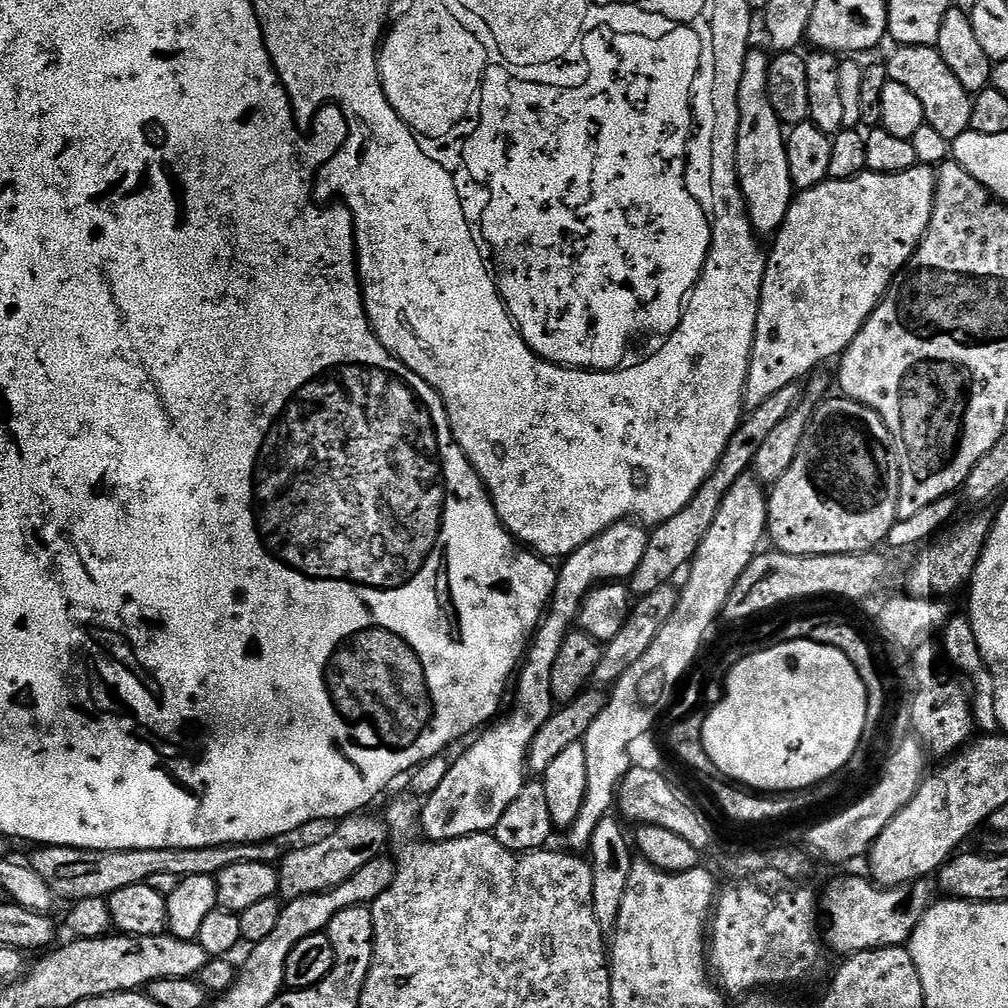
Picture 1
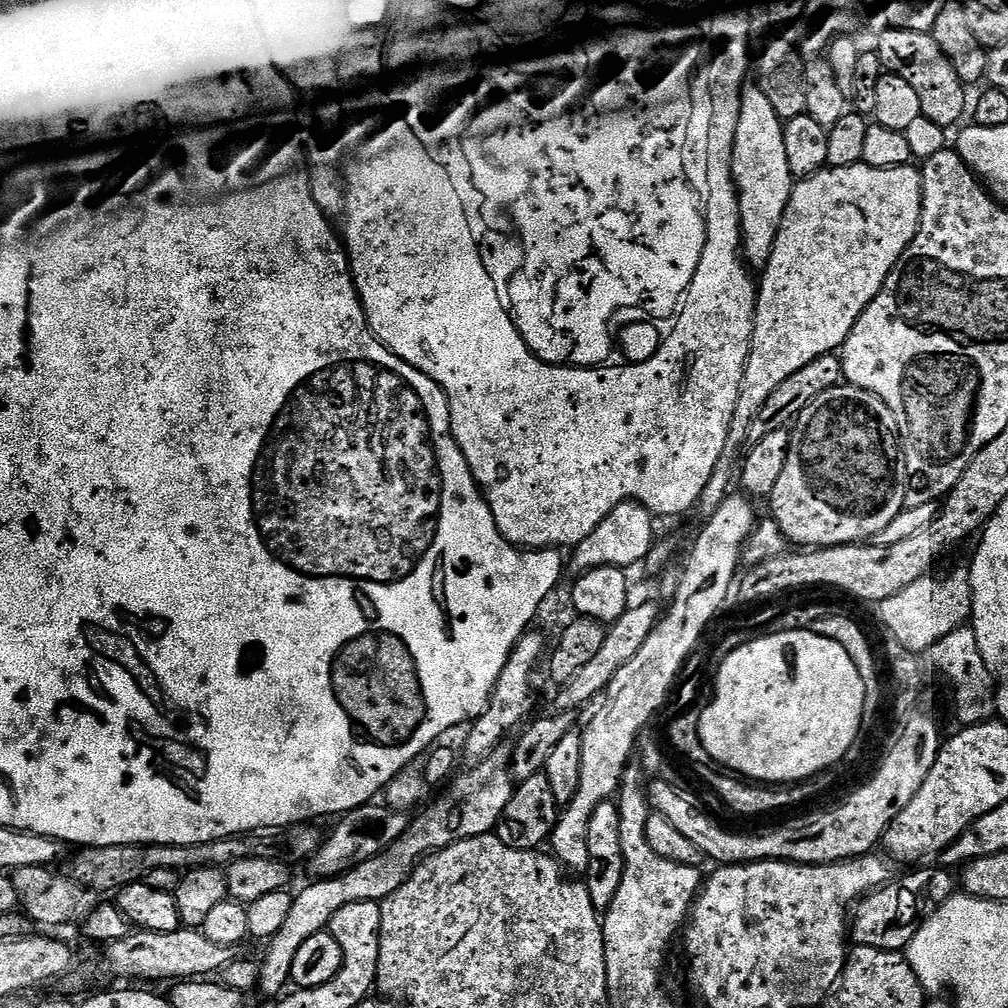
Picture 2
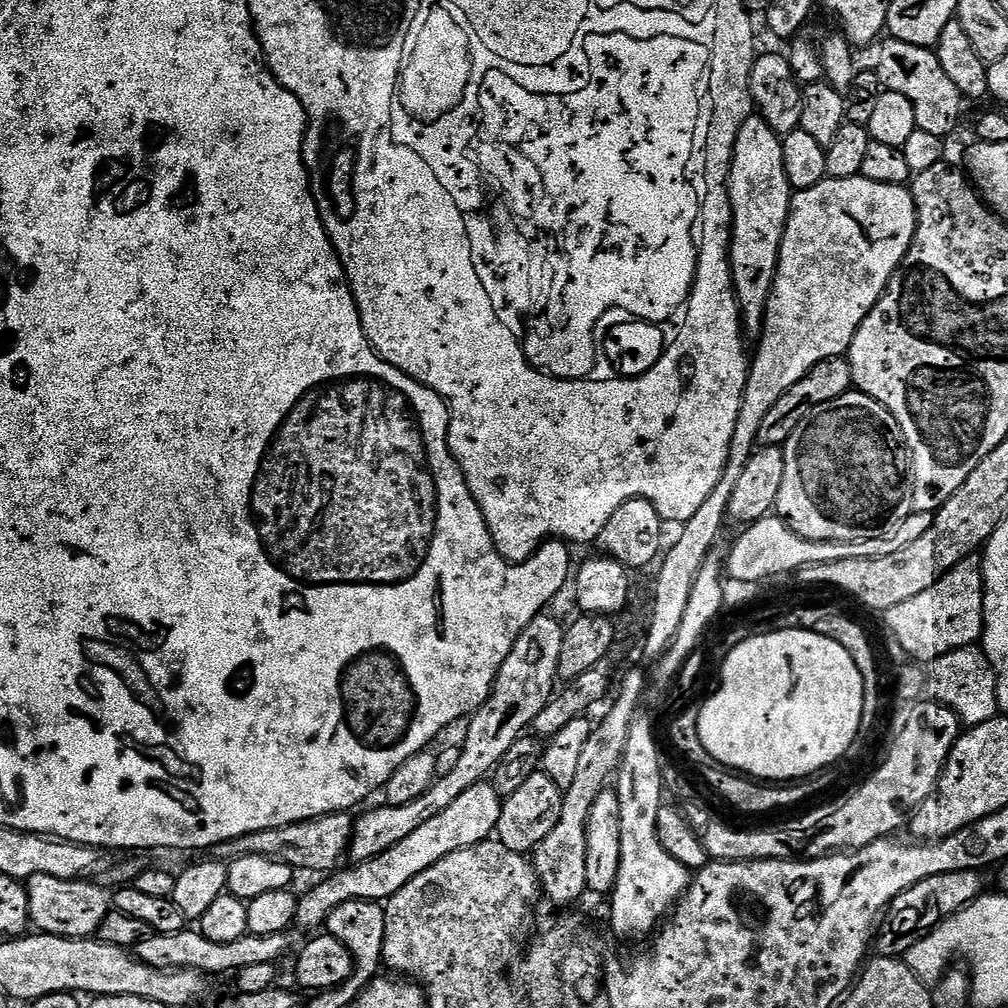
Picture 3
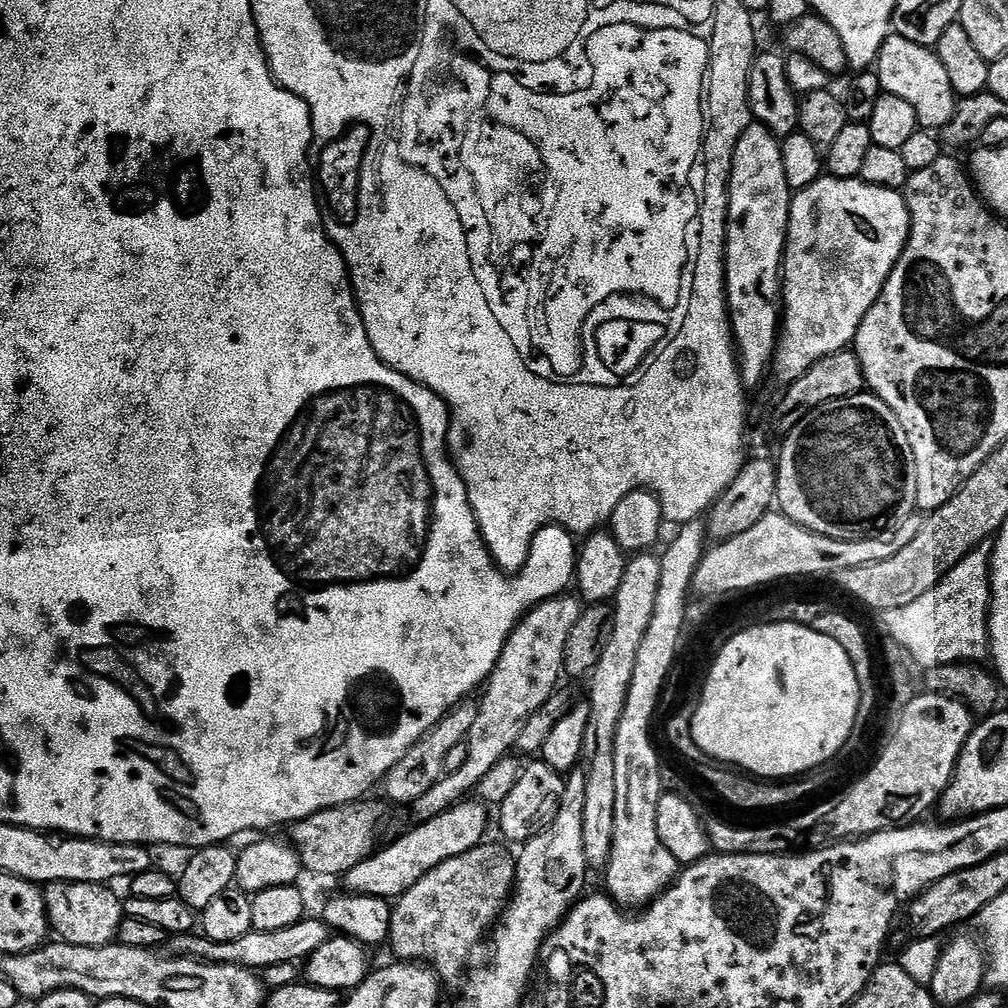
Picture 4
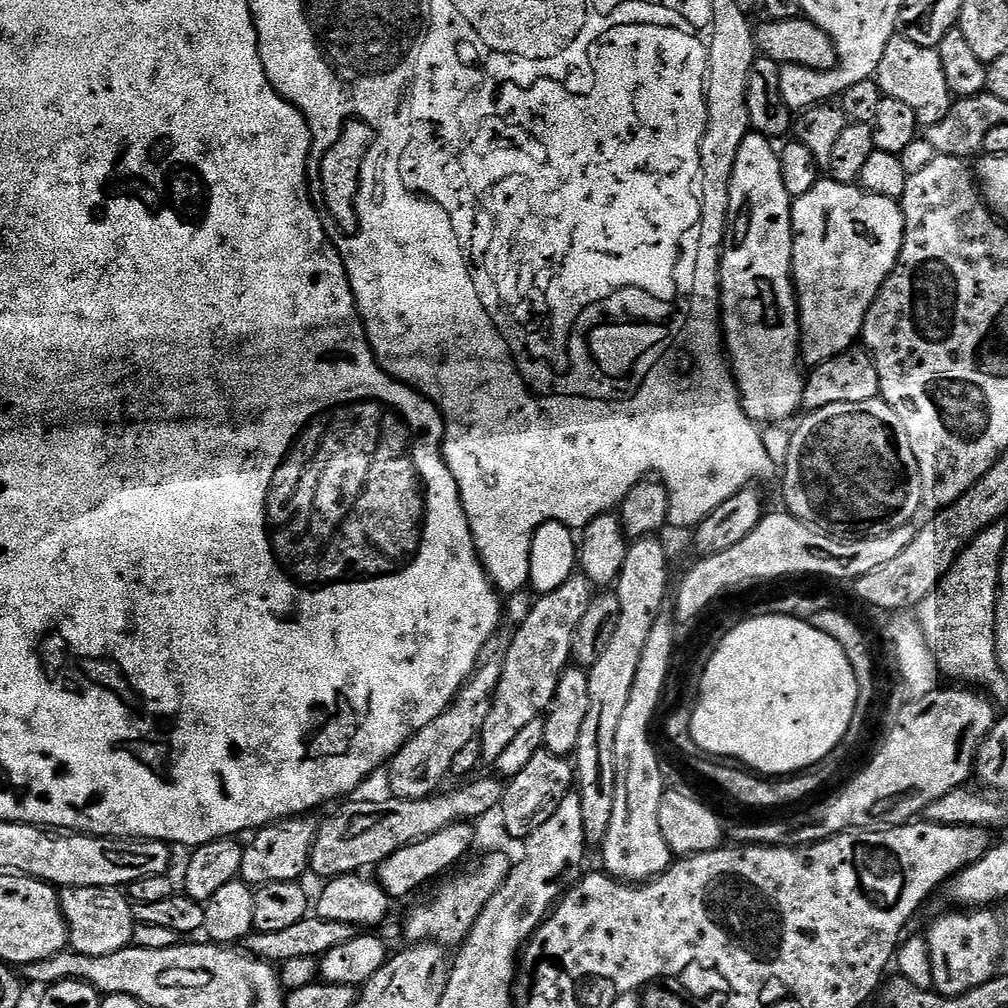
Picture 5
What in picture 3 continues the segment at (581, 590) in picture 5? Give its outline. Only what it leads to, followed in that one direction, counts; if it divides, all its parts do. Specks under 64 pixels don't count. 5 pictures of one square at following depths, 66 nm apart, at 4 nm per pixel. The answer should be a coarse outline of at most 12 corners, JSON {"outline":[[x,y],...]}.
{"outline":[[535,616],[467,721],[458,766],[355,817],[348,856],[398,846],[487,781],[558,688],[565,625]]}

